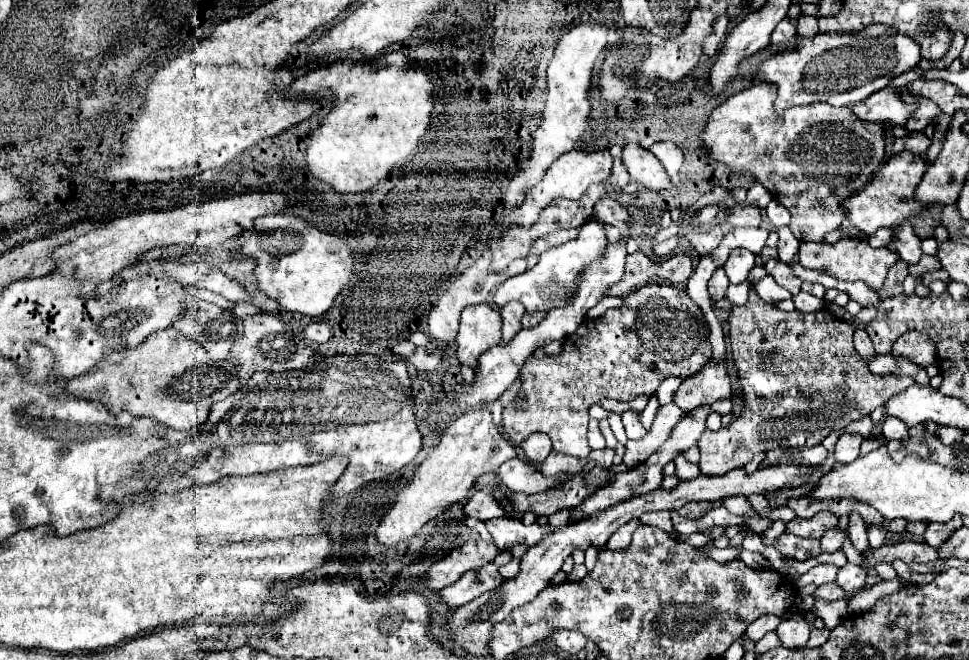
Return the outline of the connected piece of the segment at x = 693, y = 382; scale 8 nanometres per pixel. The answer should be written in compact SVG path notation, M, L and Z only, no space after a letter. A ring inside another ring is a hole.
M705 365L695 377L683 381L675 393L675 403L683 411L691 411L697 405L713 405L731 397L729 373L725 365Z

